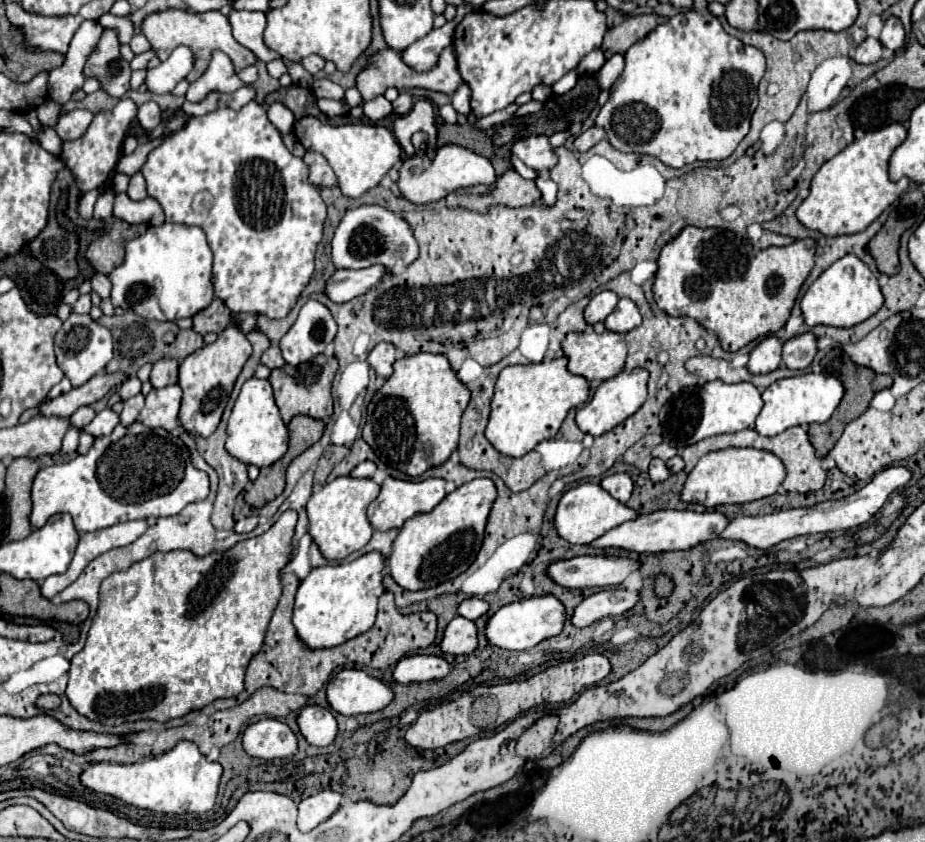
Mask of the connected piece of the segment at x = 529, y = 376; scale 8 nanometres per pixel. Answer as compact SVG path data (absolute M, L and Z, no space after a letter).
M567 357L529 365L509 365L497 377L485 435L499 453L521 457L539 441L555 437L563 419L567 417L567 411L583 405L587 399L589 381L567 371Z

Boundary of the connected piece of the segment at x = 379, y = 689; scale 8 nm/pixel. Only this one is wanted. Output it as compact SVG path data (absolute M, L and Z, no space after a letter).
M341 669L327 683L327 701L331 709L341 715L381 711L391 703L391 699L393 693L383 681L369 677L359 669Z

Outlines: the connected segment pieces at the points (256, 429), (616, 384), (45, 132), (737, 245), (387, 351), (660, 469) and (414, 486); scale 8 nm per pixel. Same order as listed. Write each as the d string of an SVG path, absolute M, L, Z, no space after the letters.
M251 377L249 381L243 383L241 393L235 401L233 413L229 417L227 435L229 435L227 445L225 445L227 451L247 465L267 467L283 457L283 453L287 451L289 431L279 415L279 409L277 409L275 399L273 399L273 389L271 389L271 383L267 379Z
M635 369L635 371L621 371L617 377L613 377L609 381L603 381L597 387L593 399L587 401L577 411L577 417L575 417L577 427L583 433L591 433L593 437L611 431L615 425L625 421L629 415L633 415L645 403L645 397L647 397L647 377L649 375L647 375L645 369Z
M41 129L37 139L39 139L39 143L41 143L41 147L45 151L49 151L53 155L59 155L59 151L61 151L61 139L55 133L55 129Z
M685 227L657 259L655 303L673 317L693 317L705 329L715 331L725 351L739 351L787 323L797 293L813 269L813 257L813 239L755 251L733 231Z
M379 343L369 353L369 359L367 361L377 371L377 375L381 375L381 377L387 379L387 377L391 377L393 363L397 361L397 347L393 343Z
M653 459L651 461L651 465L649 465L649 477L657 483L657 481L665 481L665 479L669 479L669 469L667 469L667 465L661 461L661 459Z
M387 477L381 485L379 497L367 509L369 523L373 525L373 529L379 529L379 531L399 529L413 515L417 515L421 511L431 511L447 495L445 485L447 485L447 481L439 479L439 477L429 477L429 479L423 479L423 481L407 481L407 479Z

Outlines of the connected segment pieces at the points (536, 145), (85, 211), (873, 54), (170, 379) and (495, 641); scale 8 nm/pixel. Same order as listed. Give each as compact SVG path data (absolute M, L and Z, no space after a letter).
M531 135L531 137L525 137L523 141L515 141L511 151L527 167L535 171L547 171L557 163L557 157L551 151L551 145L545 135Z
M89 191L89 193L85 193L85 195L81 197L77 211L79 211L79 215L81 215L83 219L91 219L91 217L93 217L93 207L95 207L97 197L99 197L99 191Z
M867 37L861 45L857 45L853 59L857 63L875 63L875 61L881 59L881 55L883 55L881 41L875 39L875 37Z
M161 359L161 361L153 363L151 385L153 387L175 385L177 383L177 369L179 369L179 361L177 359Z
M553 595L531 597L531 599L503 605L497 613L493 613L485 623L485 637L493 647L521 651L521 649L535 647L547 637L559 635L563 623L565 623L565 607L561 605L561 601L557 601Z

